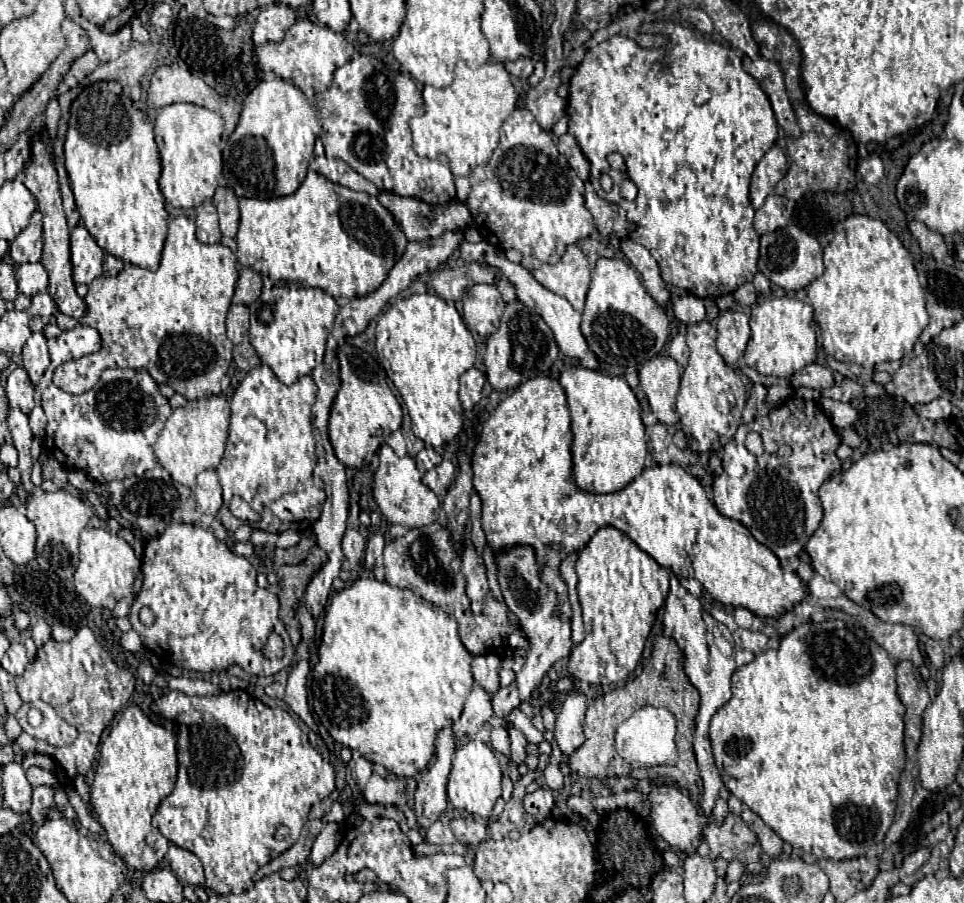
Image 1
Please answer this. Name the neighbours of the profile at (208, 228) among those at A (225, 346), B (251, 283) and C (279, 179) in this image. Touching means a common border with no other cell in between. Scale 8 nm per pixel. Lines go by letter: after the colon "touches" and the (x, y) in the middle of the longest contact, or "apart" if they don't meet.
A: touches (200, 240)
B: apart
C: apart

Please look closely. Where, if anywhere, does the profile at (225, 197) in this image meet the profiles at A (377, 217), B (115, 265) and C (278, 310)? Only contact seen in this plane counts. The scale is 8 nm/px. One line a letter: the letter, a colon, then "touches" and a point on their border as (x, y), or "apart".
A: touches (239, 218)
B: apart
C: apart

